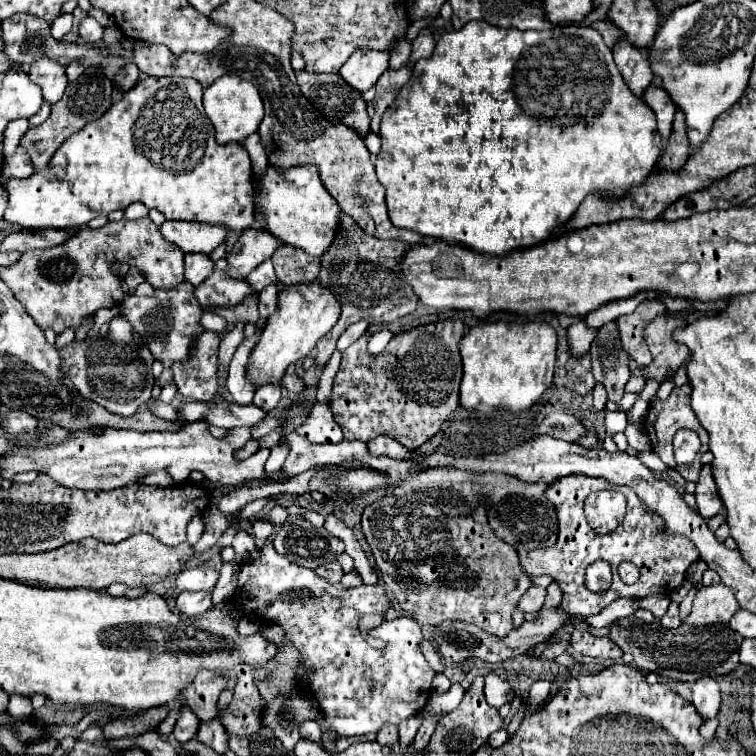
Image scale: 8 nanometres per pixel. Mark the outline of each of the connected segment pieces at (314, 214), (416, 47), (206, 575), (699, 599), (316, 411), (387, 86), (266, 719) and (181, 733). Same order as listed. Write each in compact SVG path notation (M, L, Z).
M267 166L265 174L255 180L255 224L285 244L305 250L311 256L321 256L333 242L335 224L341 208L331 198L319 178L317 166L297 166L289 172L277 172Z
M429 28L421 30L419 36L413 40L413 52L411 52L411 58L409 58L409 64L415 64L419 58L429 58L435 50L435 40L433 40L433 34L429 32Z
M195 566L195 568L185 568L177 580L175 580L175 588L179 592L187 590L187 592L197 592L197 590L207 590L211 592L213 586L217 584L219 572L215 572L209 566Z
M725 584L701 586L693 600L693 610L685 618L685 624L689 626L727 624L735 610L739 610L739 604L729 586Z
M315 404L311 416L297 428L297 434L307 436L317 444L323 444L327 440L343 440L343 432L333 420L331 408L327 404Z
M403 66L399 70L385 70L381 74L381 78L375 84L377 94L375 94L373 102L369 104L371 132L379 132L379 122L381 122L385 108L389 108L391 102L395 102L395 98L399 96L399 90L407 84L409 78L411 78L411 70L407 66Z
M279 696L273 702L267 702L263 714L263 726L273 730L285 748L293 748L301 738L299 724L303 720L313 720L317 716L315 706L309 698L303 696Z
M181 706L181 712L179 712L179 718L175 722L175 728L173 728L173 736L177 742L187 742L191 738L195 738L197 734L197 724L199 724L199 718L193 714L193 710L189 706Z

